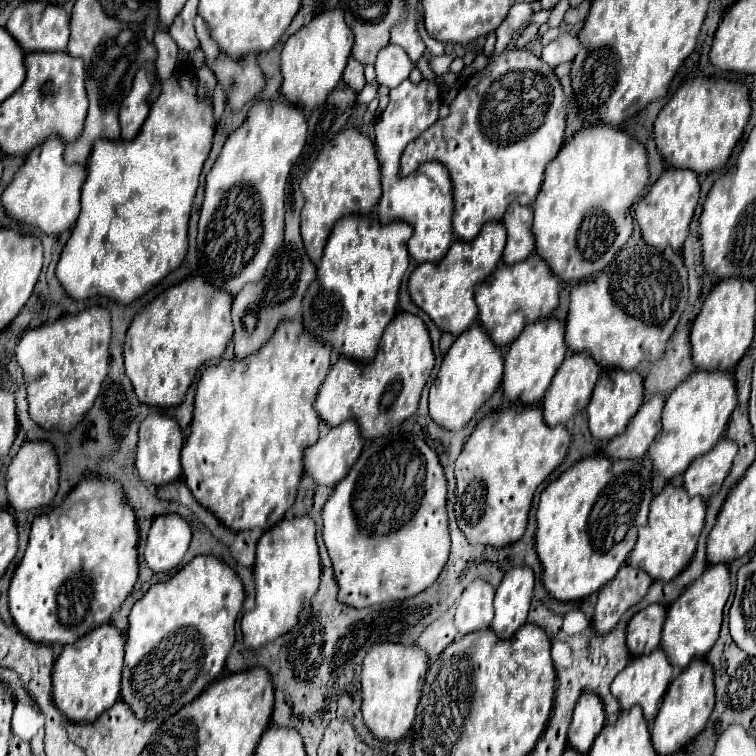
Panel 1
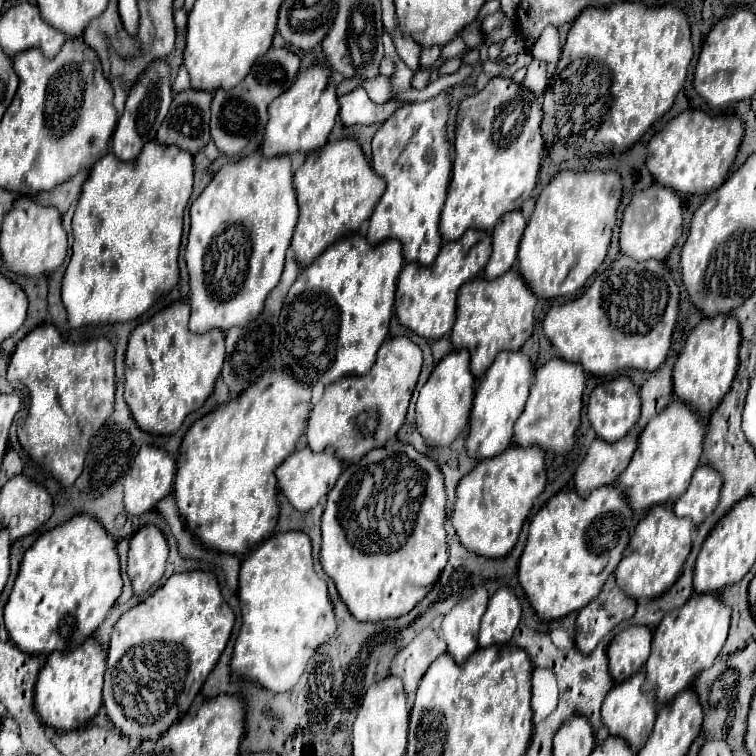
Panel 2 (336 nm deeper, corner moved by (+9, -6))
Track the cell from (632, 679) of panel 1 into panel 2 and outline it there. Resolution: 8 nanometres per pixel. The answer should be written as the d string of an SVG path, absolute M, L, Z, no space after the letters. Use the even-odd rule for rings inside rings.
M638 672L626 682L614 686L614 690L610 690L610 694L606 696L606 702L602 704L602 722L608 726L612 736L624 738L630 750L634 750L634 754L638 754L638 750L646 744L646 738L650 736L650 730L656 720L654 694L646 694L642 690L642 684L644 684L644 672Z

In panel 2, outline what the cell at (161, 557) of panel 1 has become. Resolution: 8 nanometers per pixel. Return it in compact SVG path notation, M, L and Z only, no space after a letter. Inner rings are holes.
M156 526L140 528L128 550L128 576L132 580L134 594L146 594L164 574L168 558L168 542Z

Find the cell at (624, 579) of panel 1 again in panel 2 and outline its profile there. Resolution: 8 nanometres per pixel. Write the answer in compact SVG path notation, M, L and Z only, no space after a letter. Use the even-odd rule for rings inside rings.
M614 576L606 580L598 598L578 612L576 618L576 648L582 654L590 654L598 642L622 620L632 618L636 612L636 600L626 596Z

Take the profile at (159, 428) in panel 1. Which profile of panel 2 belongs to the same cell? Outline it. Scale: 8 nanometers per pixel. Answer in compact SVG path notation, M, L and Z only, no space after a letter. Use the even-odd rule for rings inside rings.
M142 446L124 482L124 508L132 516L150 512L172 492L176 462L162 448Z

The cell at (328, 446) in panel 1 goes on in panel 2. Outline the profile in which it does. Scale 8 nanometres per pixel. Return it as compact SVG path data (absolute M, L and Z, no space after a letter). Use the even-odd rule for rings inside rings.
M310 448L296 450L296 452L290 454L290 458L286 458L286 462L282 462L282 466L278 466L278 470L276 470L276 478L278 478L280 490L284 492L284 496L288 498L288 502L290 502L298 512L308 512L308 510L312 510L312 508L334 488L334 482L338 480L340 474L342 474L342 462L334 456L332 450L312 452Z

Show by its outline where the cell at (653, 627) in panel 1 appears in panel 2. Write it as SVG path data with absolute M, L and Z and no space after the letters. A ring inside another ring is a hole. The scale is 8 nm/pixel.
M628 626L610 642L608 668L616 684L642 670L650 654L650 642L652 630L646 626Z

